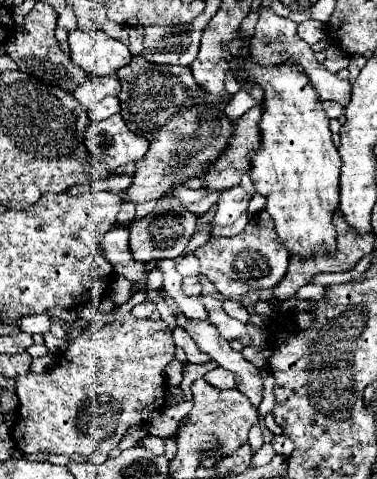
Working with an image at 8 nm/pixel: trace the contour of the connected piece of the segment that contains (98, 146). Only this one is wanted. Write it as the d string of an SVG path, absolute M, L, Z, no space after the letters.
M120 113L98 123L88 123L86 143L92 157L104 163L110 171L130 161L136 163L148 153L150 147L146 137L136 135L126 127L126 121Z

